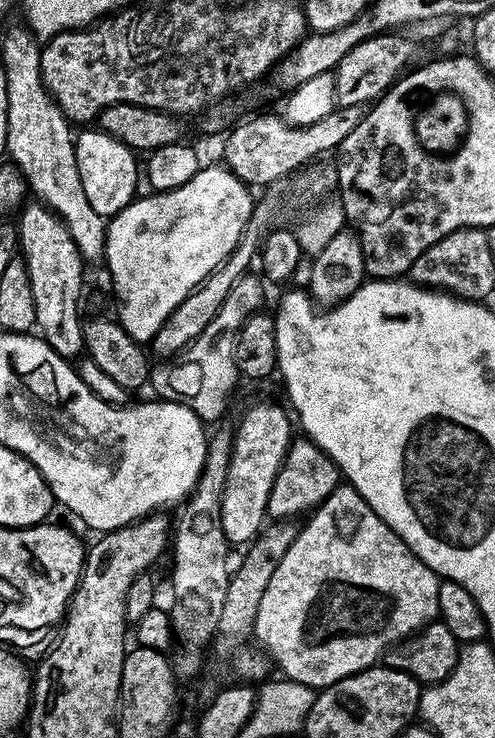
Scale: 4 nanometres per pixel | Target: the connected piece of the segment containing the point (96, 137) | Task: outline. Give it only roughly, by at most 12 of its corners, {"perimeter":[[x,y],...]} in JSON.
{"perimeter":[[99,130],[75,141],[78,178],[105,218],[135,197],[137,153]]}

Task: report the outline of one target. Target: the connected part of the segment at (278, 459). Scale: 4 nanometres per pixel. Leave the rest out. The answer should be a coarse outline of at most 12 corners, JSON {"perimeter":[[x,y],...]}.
{"perimeter":[[256,404],[235,429],[222,502],[229,545],[266,524],[294,439],[289,413]]}

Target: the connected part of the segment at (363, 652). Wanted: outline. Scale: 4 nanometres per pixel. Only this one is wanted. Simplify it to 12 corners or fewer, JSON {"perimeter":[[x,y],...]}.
{"perimeter":[[341,483],[258,605],[323,690],[439,617],[441,577]]}

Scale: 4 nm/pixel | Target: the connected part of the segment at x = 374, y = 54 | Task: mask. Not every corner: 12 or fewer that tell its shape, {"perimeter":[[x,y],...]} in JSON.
{"perimeter":[[404,34],[358,42],[334,69],[339,107],[371,105],[413,63]]}

